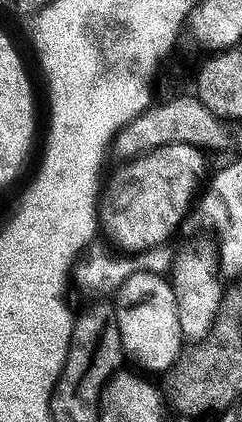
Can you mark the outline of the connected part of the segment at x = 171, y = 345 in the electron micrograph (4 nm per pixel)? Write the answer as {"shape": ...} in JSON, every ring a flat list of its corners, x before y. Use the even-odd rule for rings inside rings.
{"shape":[[137,271,117,294,119,306,113,309,113,321,121,333,121,343,126,356,140,365,148,374,170,373,183,355,185,338,178,314,175,286,164,276,148,271]]}

